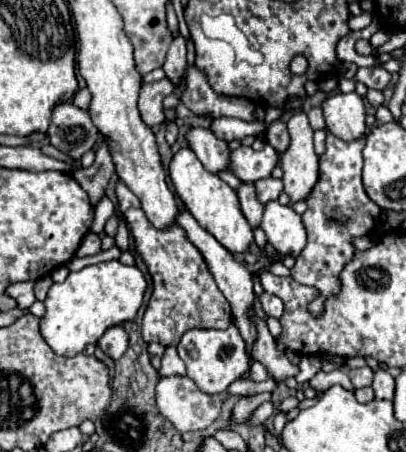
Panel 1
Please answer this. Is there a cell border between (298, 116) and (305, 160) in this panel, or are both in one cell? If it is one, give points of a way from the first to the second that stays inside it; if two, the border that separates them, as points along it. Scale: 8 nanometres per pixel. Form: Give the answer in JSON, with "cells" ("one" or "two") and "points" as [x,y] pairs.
{"cells":"one","points":[[298,138]]}

